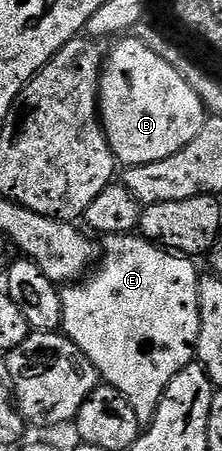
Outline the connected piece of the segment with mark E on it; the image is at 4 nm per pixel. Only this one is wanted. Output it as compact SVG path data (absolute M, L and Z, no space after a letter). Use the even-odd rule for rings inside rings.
M123 233L104 237L102 243L104 254L101 257L99 254L98 264L90 275L69 284L61 292L62 332L79 347L86 359L90 359L90 363L94 363L103 384L118 390L126 403L134 407L134 415L138 415L141 426L147 427L154 419L166 387L170 387L170 379L174 379L174 375L178 375L178 371L187 365L193 364L196 356L202 273L196 270L197 262L193 258L170 249L161 249L139 235Z

